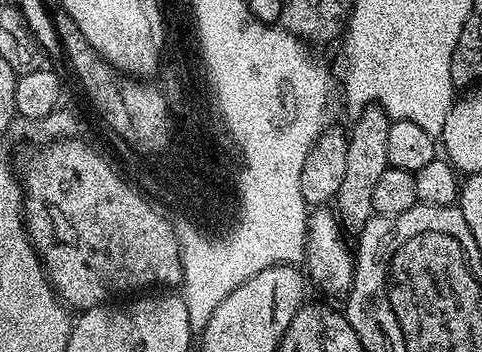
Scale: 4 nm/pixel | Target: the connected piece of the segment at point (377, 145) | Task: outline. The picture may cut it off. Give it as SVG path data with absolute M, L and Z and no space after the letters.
M369 104L358 113L355 125L349 128L347 149L349 150L348 163L345 169L345 178L341 181L341 190L337 190L333 201L337 209L337 217L344 229L358 230L369 222L373 215L373 194L381 174L389 166L389 126L391 117L378 104Z

